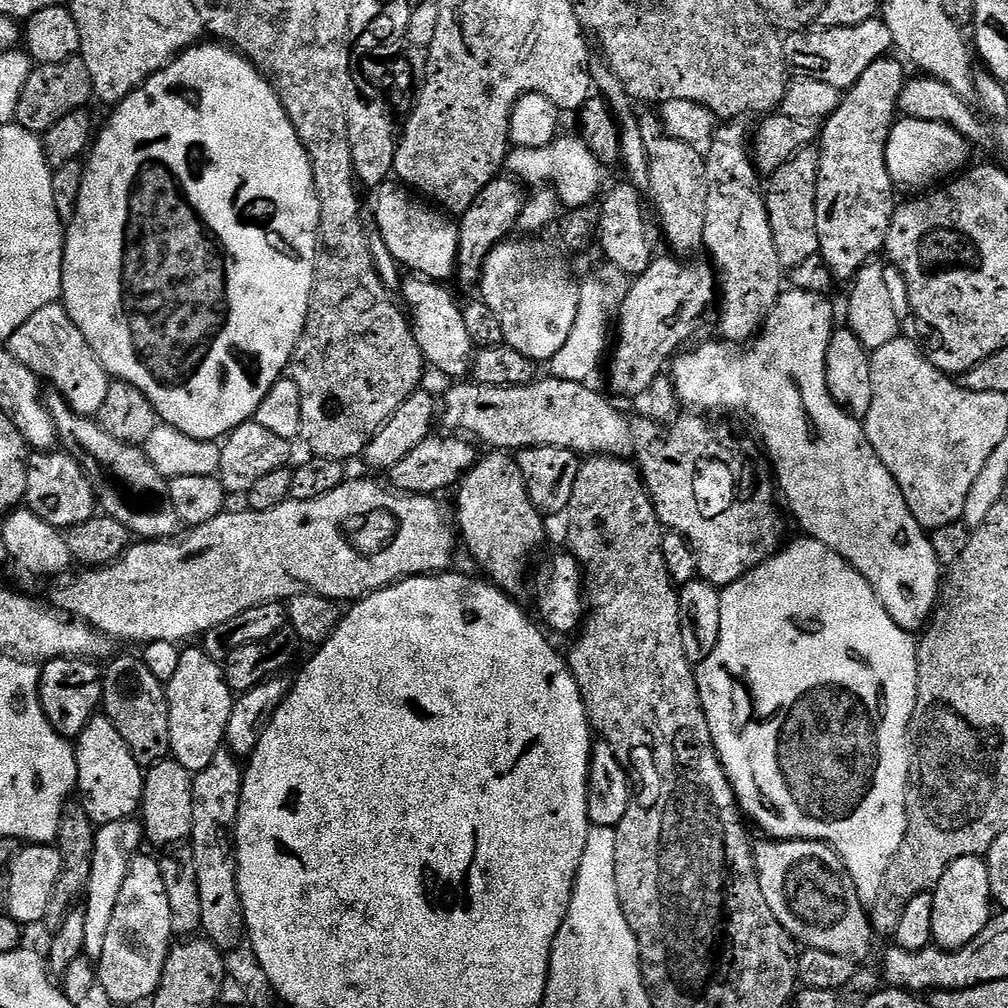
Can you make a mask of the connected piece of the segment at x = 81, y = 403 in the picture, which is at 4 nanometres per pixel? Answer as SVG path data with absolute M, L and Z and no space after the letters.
M63 303L42 306L38 314L30 317L18 331L9 336L6 347L18 362L36 373L41 381L52 383L51 387L80 416L99 417L102 402L106 402L106 390L110 383L108 372L102 366L98 354L86 342L82 330L74 326L74 318L64 309Z

